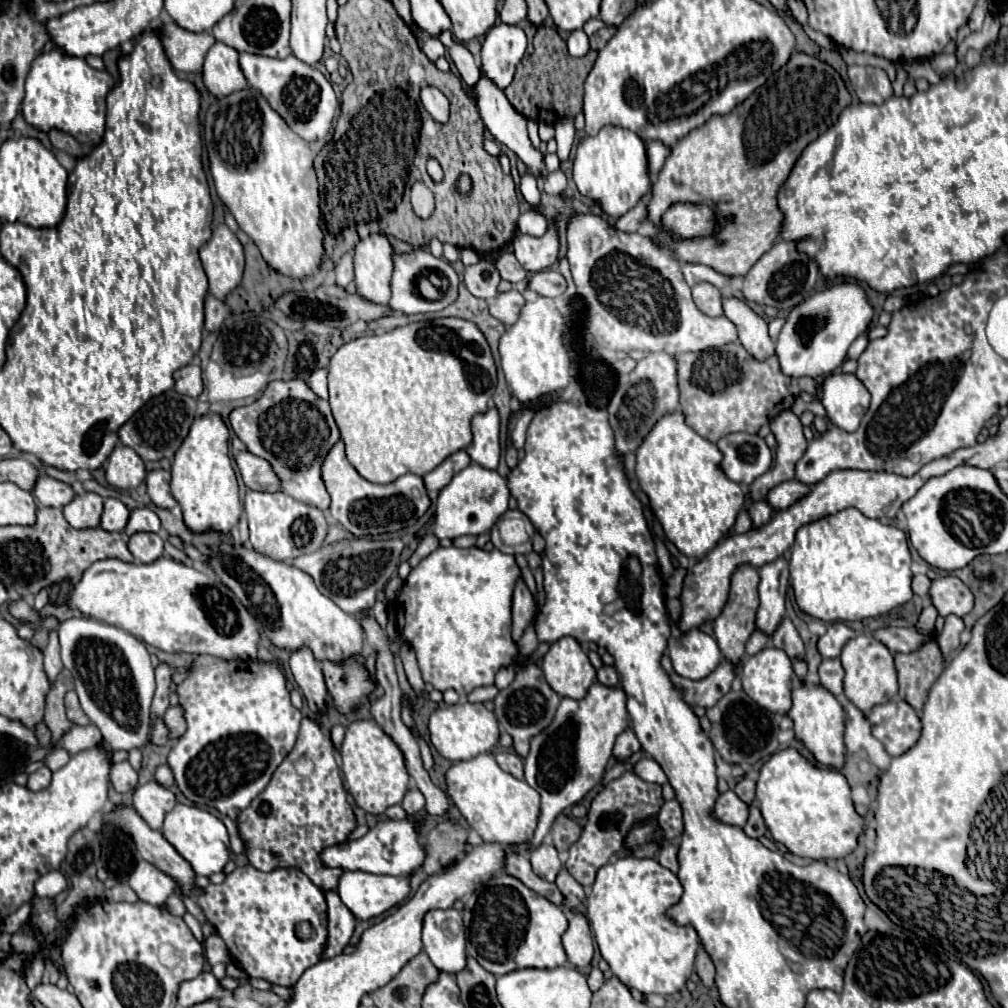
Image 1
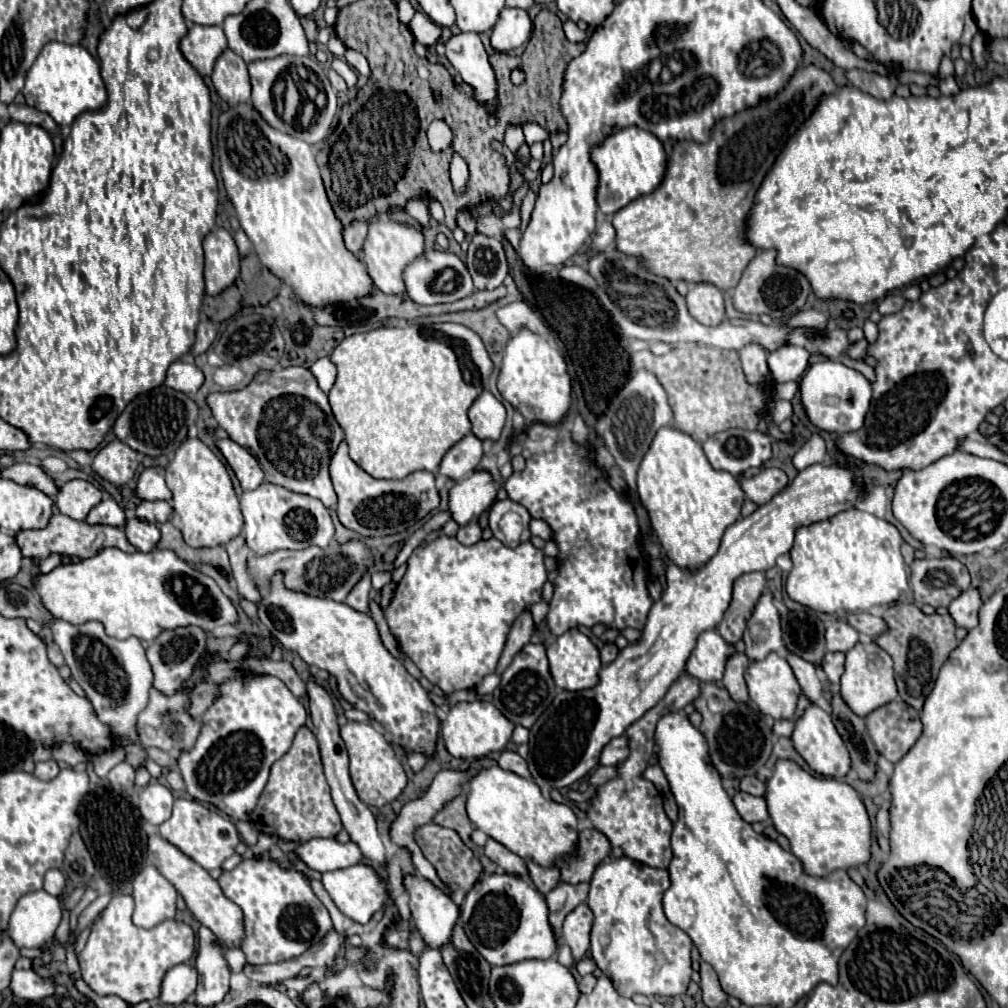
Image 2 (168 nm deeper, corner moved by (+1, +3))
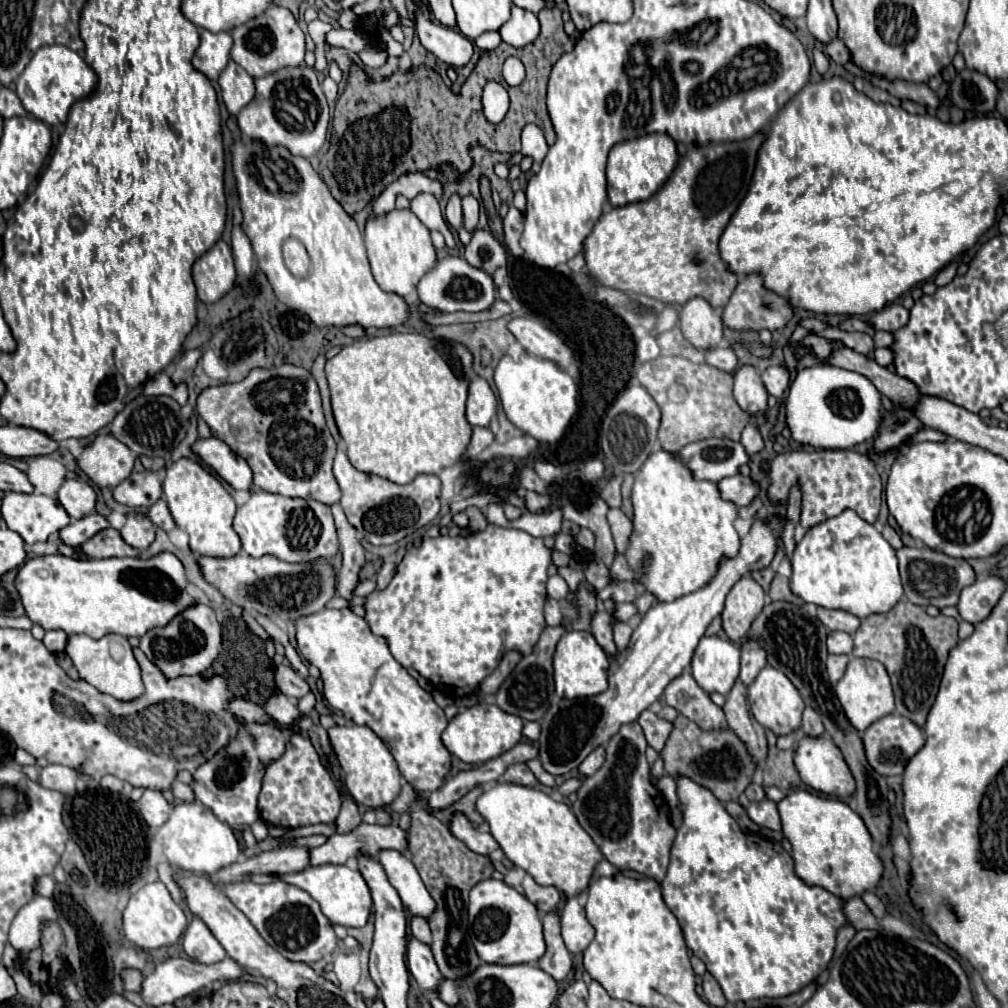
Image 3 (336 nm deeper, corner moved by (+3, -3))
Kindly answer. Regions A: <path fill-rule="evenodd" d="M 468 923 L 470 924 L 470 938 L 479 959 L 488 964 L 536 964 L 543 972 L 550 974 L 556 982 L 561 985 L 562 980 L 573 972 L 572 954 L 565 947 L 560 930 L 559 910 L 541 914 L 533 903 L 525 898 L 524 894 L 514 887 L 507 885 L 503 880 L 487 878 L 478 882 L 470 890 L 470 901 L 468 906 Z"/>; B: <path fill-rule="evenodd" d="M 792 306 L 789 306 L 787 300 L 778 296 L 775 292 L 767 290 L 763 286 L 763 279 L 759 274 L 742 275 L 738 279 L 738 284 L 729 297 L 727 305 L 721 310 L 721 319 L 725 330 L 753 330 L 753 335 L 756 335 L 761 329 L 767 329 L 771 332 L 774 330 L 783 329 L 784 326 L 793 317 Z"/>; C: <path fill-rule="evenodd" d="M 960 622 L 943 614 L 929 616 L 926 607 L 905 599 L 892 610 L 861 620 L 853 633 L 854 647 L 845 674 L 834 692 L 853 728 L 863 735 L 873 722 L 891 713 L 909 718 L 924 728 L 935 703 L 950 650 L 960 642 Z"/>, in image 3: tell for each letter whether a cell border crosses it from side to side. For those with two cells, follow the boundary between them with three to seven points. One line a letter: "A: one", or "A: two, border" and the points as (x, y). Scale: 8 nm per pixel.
A: two, border (541, 914), (545, 948), (536, 963)
B: one
C: two, border (851, 657), (872, 658), (884, 667), (889, 676), (893, 692), (894, 712)

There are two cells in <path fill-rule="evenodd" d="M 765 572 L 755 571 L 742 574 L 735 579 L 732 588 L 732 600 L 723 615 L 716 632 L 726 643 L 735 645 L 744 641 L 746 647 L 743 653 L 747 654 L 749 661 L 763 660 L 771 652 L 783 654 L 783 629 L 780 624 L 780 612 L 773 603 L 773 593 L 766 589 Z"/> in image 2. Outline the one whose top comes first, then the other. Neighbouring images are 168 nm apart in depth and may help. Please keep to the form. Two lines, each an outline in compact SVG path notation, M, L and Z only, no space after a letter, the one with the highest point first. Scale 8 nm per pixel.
M755 571L742 574L733 583L732 600L720 624L716 626L716 632L721 635L721 639L731 646L742 641L756 602L767 590L764 573Z
M766 590L756 602L753 615L746 624L742 641L746 647L743 653L747 654L749 661L763 660L771 652L785 652L780 612L773 598L773 593Z

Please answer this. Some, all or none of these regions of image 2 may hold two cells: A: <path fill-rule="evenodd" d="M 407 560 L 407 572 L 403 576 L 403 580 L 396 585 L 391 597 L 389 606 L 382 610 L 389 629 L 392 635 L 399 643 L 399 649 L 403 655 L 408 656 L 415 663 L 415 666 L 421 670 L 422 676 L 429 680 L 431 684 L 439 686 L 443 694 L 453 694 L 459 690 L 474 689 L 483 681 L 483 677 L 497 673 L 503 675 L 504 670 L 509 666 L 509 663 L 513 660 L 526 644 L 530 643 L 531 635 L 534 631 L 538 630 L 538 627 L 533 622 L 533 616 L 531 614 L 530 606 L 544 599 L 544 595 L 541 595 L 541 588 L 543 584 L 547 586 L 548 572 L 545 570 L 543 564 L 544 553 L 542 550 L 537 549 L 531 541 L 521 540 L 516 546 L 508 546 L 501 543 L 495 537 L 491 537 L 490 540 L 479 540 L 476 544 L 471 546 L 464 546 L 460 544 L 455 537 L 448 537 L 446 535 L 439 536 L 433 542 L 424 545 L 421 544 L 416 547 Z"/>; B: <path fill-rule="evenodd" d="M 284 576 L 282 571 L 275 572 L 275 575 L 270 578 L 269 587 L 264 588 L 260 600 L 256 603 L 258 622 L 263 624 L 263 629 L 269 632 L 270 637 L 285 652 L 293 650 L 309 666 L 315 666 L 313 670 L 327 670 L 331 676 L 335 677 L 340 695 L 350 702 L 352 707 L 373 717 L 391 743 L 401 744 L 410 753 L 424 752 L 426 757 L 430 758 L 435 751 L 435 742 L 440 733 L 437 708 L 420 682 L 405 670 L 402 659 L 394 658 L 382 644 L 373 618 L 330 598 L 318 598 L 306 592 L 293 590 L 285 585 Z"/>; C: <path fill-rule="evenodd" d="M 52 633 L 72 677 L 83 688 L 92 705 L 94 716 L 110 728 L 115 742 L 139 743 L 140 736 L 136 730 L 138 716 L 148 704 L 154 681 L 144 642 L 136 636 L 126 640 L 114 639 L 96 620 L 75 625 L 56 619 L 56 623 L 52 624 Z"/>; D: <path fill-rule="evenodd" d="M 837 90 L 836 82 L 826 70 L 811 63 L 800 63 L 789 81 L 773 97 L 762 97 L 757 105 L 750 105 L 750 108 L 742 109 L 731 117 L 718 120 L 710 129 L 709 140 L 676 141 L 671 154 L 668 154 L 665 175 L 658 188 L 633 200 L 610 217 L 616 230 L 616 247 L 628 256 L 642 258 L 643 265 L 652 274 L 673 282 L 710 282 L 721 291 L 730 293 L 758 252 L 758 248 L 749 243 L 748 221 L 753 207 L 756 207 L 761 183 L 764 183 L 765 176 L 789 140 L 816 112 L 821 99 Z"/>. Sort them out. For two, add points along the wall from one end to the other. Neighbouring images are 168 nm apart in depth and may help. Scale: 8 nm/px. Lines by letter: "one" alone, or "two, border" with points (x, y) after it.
A: two, border (529, 608), (527, 607), (510, 625), (495, 669), (496, 672)
B: one
C: one
D: one

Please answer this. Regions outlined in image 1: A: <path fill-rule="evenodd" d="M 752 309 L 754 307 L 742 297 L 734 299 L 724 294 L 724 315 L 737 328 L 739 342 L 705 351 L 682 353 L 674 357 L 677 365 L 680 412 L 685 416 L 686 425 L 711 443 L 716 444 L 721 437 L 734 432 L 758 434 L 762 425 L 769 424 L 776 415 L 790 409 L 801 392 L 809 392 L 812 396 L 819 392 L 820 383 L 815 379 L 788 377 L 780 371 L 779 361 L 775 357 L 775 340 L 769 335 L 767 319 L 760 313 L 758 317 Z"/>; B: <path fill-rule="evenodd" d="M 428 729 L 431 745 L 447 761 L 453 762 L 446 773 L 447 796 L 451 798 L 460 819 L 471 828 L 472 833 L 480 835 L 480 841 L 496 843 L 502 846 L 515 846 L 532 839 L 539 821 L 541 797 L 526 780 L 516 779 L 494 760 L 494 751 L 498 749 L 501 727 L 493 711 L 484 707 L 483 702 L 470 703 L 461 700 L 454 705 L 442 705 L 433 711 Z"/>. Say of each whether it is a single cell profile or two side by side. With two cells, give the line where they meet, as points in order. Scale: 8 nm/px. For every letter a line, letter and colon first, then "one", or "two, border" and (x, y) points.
A: two, border (739, 342), (750, 355), (758, 360), (765, 359), (771, 355), (774, 356)
B: two, border (493, 752), (481, 752), (467, 760), (453, 762)

